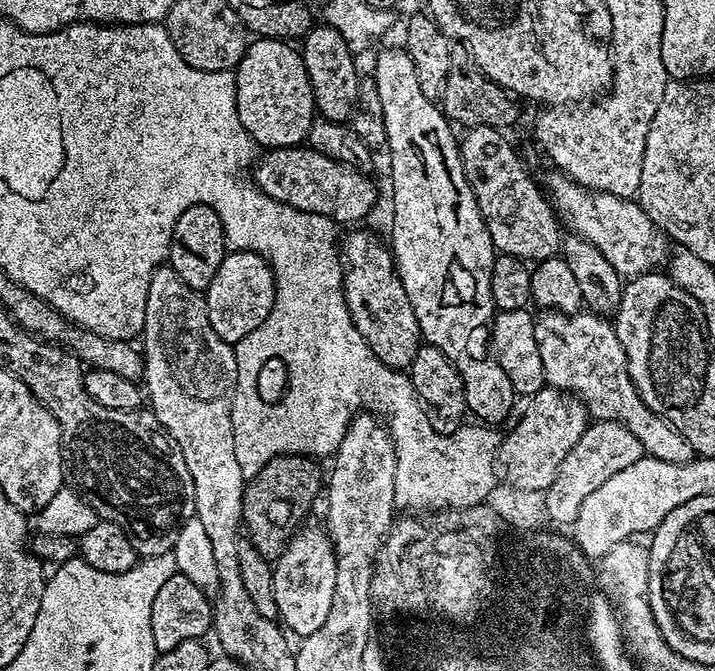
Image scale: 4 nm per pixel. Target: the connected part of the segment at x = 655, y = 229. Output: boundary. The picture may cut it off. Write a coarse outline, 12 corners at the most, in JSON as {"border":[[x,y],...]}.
{"border":[[559,170],[542,184],[559,219],[621,278],[669,259],[635,199]]}

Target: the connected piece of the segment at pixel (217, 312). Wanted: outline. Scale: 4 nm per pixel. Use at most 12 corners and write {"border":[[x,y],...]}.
{"border":[[229,251],[206,290],[214,334],[235,346],[276,301],[256,252]]}

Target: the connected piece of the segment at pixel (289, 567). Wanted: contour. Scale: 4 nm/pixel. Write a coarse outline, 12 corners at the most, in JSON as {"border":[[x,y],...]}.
{"border":[[301,527],[272,569],[289,633],[326,622],[336,555],[323,527]]}

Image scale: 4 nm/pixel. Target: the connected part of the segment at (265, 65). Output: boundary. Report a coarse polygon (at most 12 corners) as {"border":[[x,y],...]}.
{"border":[[253,39],[234,69],[238,118],[268,150],[317,115],[303,55]]}

